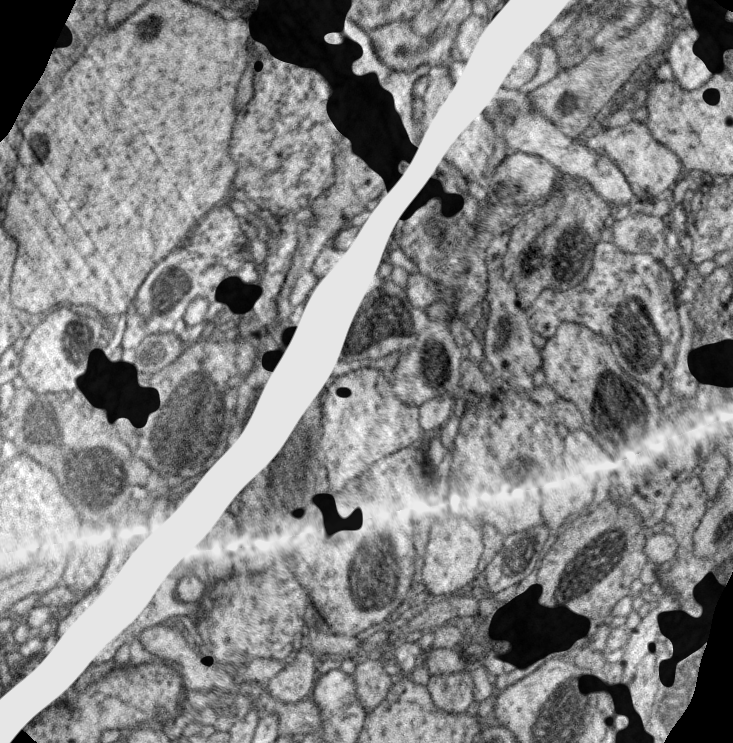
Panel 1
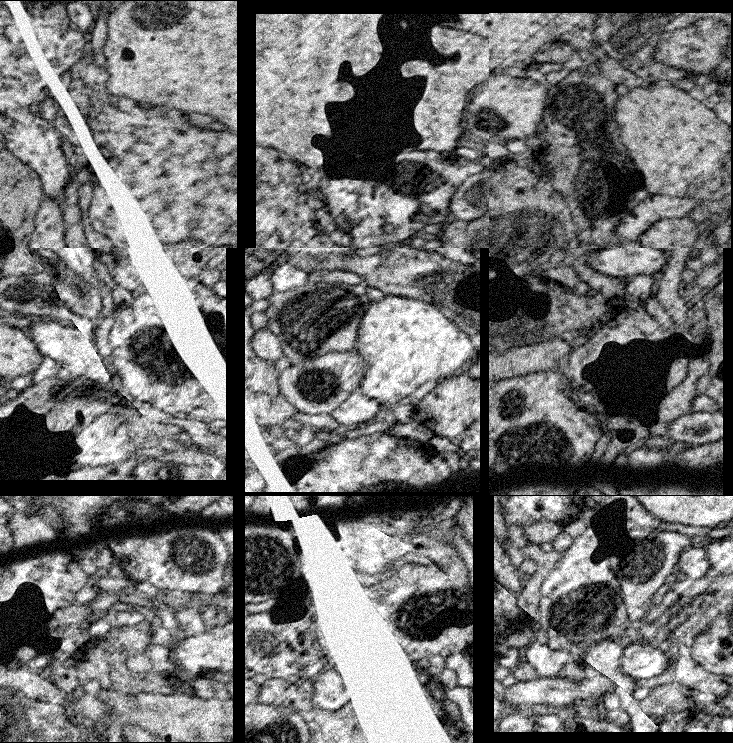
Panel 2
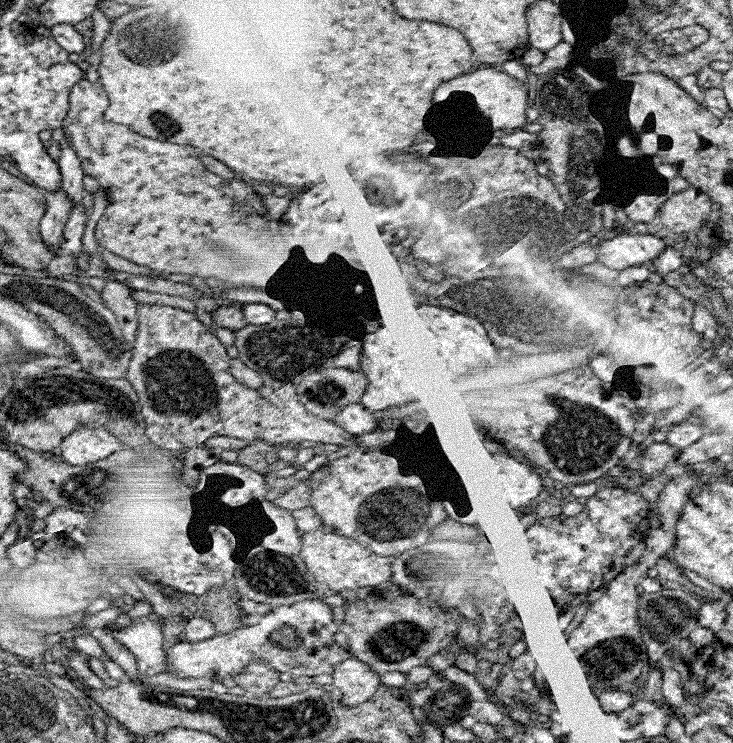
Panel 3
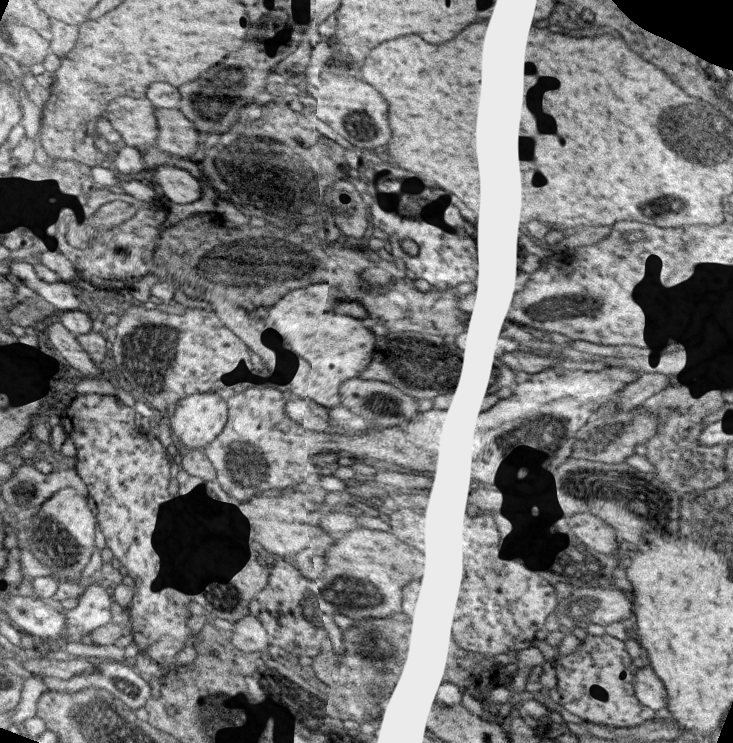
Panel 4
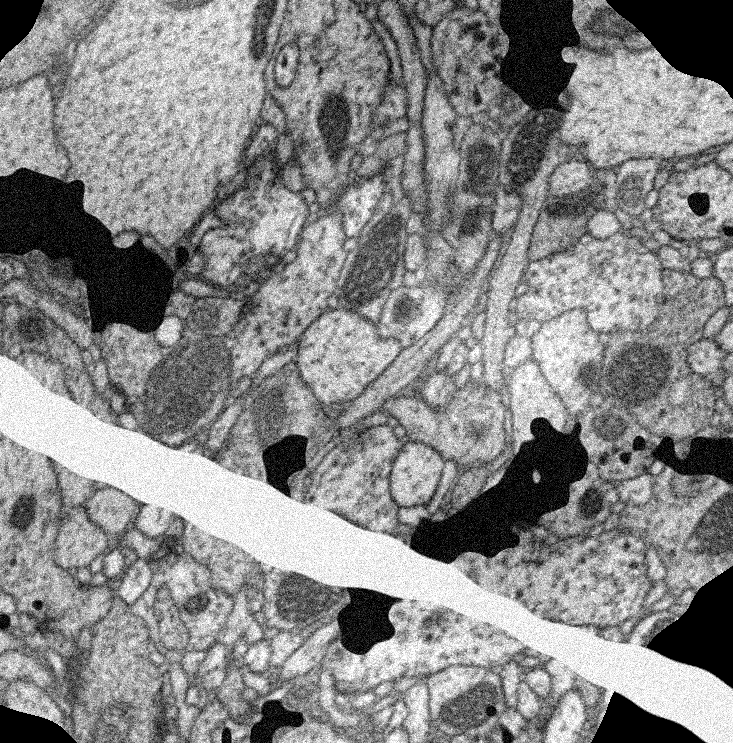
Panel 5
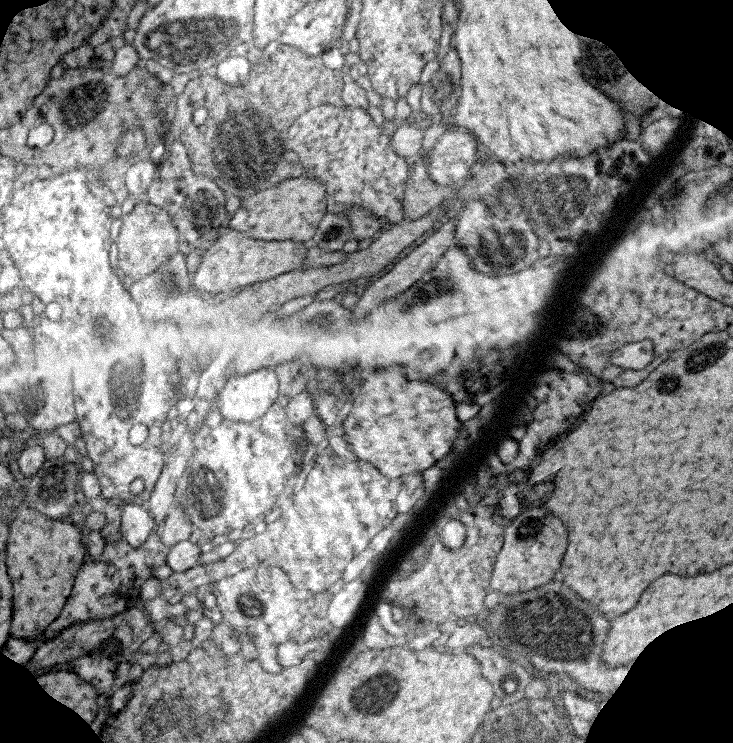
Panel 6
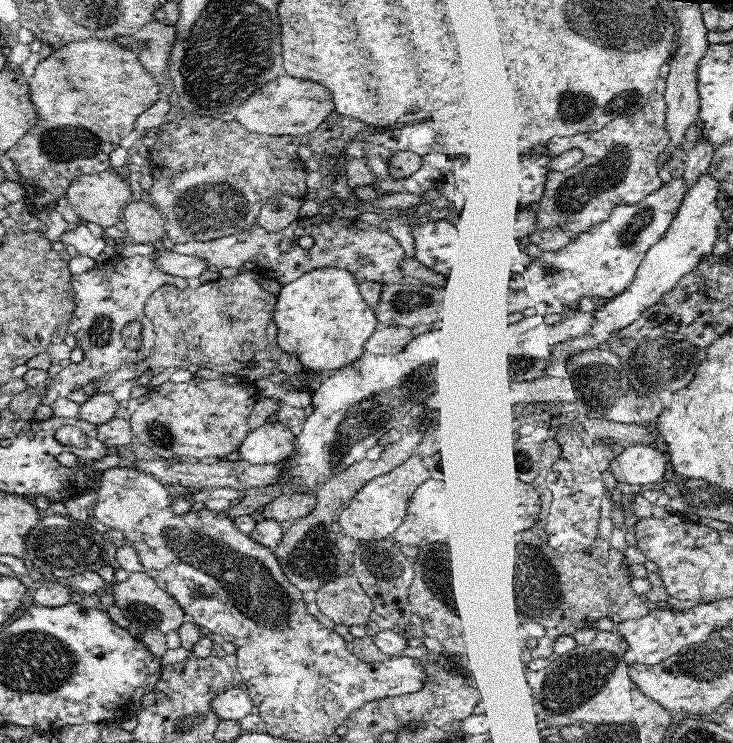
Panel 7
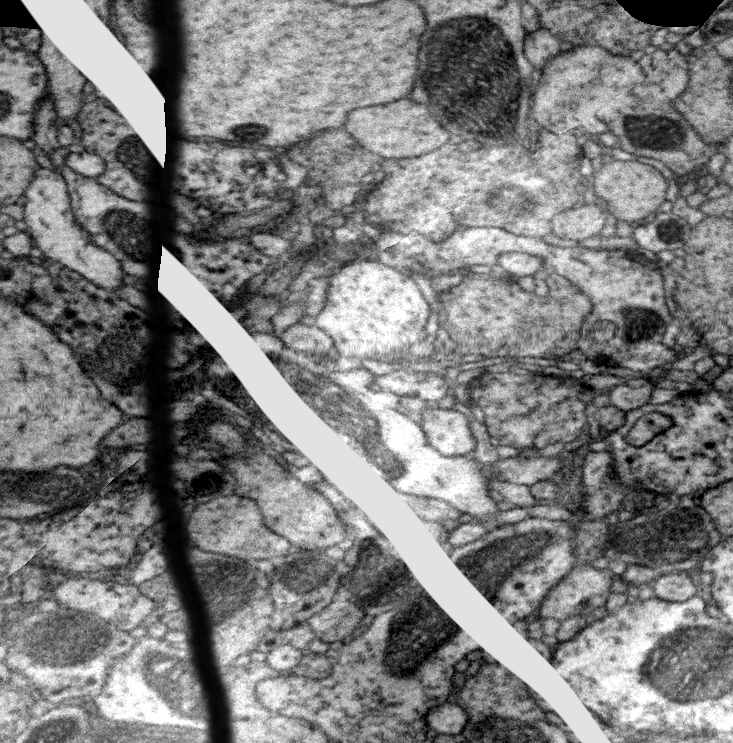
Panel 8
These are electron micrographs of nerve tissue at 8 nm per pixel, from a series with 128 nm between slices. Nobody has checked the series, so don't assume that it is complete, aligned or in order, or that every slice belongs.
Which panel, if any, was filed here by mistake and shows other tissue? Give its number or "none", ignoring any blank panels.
none

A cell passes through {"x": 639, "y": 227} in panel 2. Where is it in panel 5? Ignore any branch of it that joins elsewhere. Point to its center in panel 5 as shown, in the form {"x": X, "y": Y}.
{"x": 111, "y": 510}

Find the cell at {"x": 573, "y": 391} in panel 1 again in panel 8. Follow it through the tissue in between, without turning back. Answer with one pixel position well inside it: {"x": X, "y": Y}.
{"x": 228, "y": 526}

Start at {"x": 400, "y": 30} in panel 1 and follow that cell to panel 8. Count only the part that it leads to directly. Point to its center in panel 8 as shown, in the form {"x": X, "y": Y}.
{"x": 64, "y": 78}

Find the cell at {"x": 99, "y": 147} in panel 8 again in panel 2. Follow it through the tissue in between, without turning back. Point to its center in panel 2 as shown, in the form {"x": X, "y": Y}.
{"x": 174, "y": 184}

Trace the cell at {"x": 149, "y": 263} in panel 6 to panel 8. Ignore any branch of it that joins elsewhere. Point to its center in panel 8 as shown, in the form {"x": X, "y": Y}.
{"x": 338, "y": 619}

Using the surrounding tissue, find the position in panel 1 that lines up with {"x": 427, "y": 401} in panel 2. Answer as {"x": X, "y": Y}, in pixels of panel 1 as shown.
{"x": 402, "y": 460}

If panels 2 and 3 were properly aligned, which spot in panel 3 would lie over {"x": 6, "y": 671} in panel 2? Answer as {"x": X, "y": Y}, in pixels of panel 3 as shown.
{"x": 34, "y": 669}

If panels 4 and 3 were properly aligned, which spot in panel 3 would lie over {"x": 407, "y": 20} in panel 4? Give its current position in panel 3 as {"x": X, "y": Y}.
{"x": 436, "y": 2}

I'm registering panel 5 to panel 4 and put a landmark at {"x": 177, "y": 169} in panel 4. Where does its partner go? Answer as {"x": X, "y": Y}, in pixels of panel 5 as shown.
{"x": 134, "y": 526}

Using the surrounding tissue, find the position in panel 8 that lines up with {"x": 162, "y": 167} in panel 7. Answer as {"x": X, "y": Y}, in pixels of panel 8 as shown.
{"x": 570, "y": 162}

